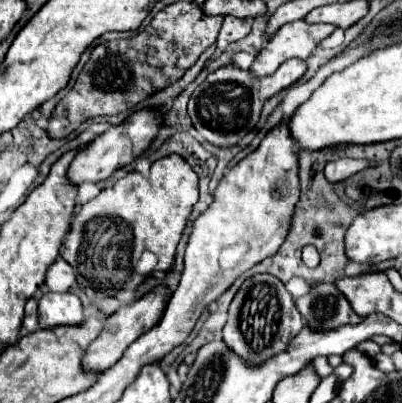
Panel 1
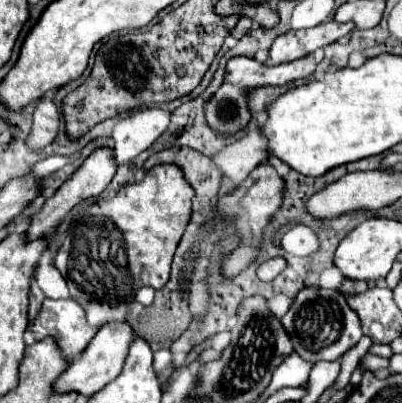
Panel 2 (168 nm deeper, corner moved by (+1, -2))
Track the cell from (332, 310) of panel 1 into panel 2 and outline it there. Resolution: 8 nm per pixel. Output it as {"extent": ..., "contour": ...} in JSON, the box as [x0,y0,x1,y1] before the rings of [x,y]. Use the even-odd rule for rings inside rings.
{"extent":[280,287,362,363],"contour":[[[318,287],[302,289],[296,295],[288,313],[280,319],[280,323],[282,327],[286,327],[286,333],[292,339],[294,351],[310,363],[336,361],[348,349],[352,349],[362,337],[358,315],[348,307],[346,299],[332,289],[318,289]]]}

